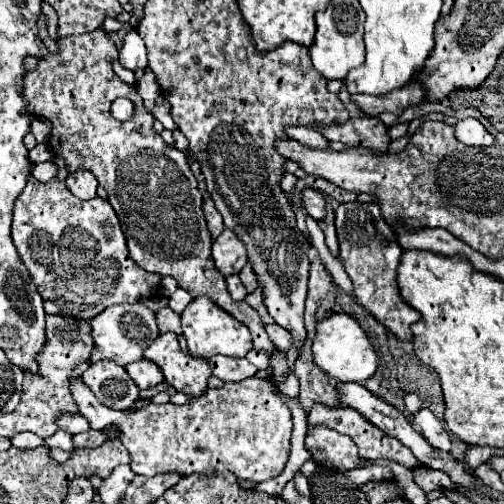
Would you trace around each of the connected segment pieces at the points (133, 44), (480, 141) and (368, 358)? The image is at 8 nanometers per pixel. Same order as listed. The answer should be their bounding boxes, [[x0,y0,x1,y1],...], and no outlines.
[[119,28,147,70],[455,118,495,146],[311,314,377,382]]

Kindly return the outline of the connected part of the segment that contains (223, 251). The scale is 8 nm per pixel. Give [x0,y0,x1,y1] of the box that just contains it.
[213,228,247,278]

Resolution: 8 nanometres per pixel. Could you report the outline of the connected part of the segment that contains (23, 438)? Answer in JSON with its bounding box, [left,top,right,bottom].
[11,432,47,448]

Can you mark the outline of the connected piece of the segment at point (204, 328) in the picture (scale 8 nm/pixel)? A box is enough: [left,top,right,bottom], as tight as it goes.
[181,298,253,360]

